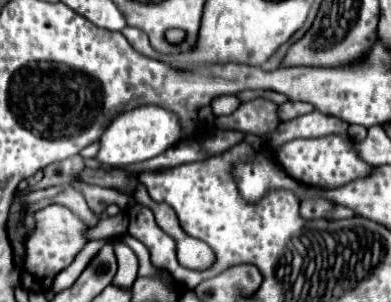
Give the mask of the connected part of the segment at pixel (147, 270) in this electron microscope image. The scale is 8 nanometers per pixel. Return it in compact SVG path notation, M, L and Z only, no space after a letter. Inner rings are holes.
M123 234L121 236L123 240L129 240L129 246L133 248L133 252L137 252L137 258L139 258L139 276L159 276L159 268L155 268L151 262L149 262L149 252L147 252L147 248L139 242L139 240L135 240L133 236L129 236L129 234Z

